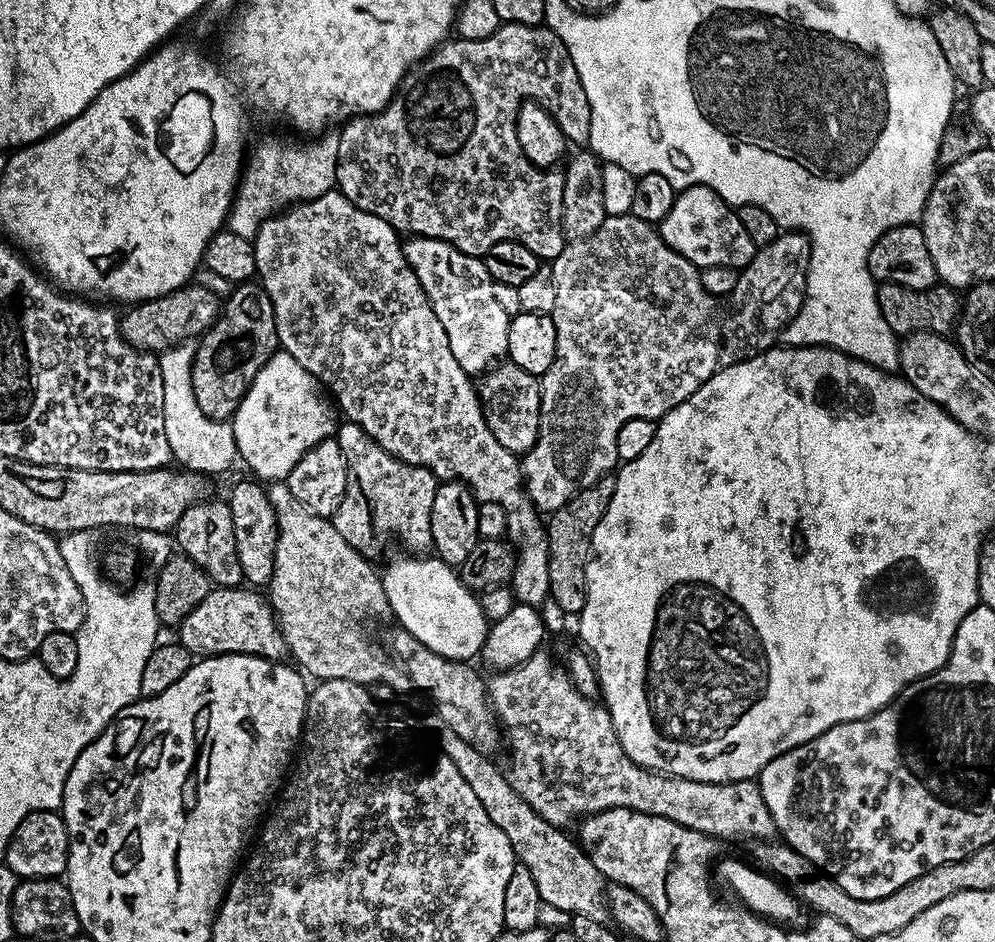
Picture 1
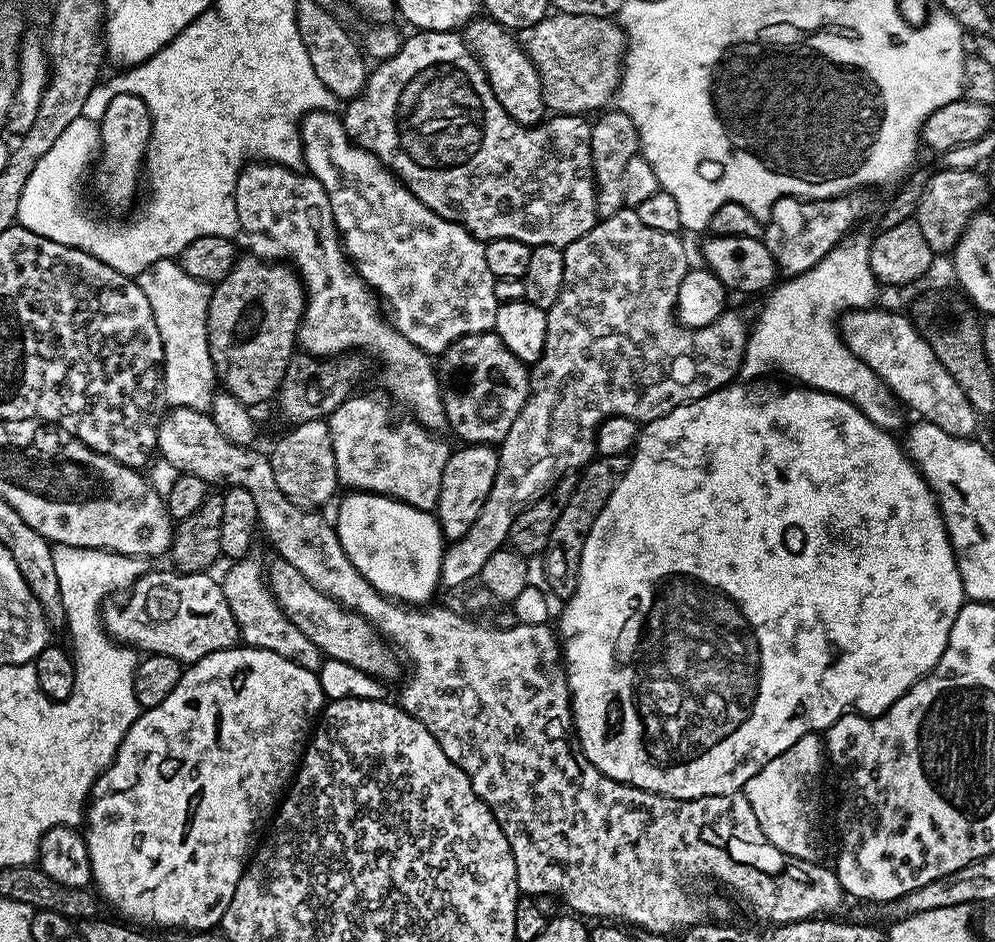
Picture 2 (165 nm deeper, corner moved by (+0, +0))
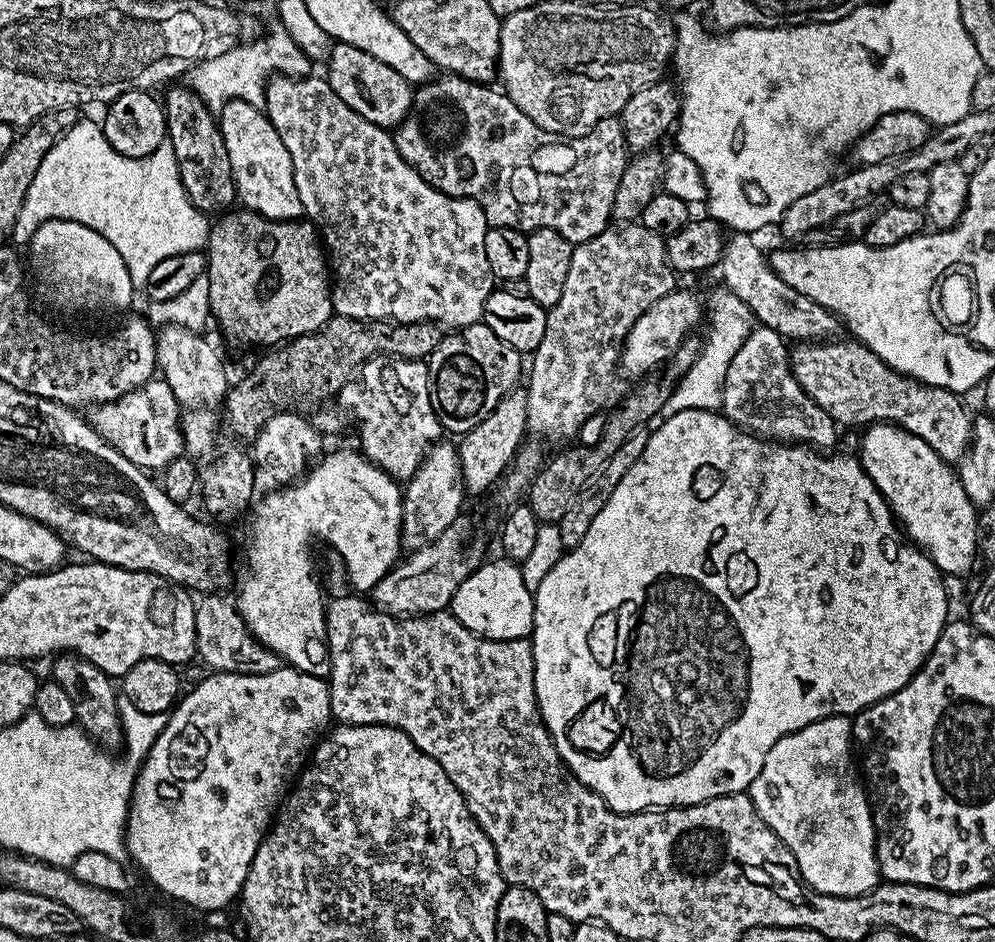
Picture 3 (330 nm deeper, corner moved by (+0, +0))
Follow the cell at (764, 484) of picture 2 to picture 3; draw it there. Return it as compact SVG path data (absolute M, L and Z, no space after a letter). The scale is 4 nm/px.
M682 410L673 416L664 416L651 429L646 442L646 450L642 450L638 462L634 462L634 466L630 466L630 470L626 470L626 474L618 482L618 486L614 486L606 506L602 506L602 510L598 510L594 522L590 522L590 530L586 530L586 538L582 538L582 542L578 542L576 548L565 551L564 555L560 557L560 561L546 574L546 578L542 578L542 586L534 589L532 598L534 622L532 623L530 643L532 661L536 667L534 670L536 705L540 707L541 721L548 727L554 746L560 757L564 759L565 766L585 786L598 793L608 803L609 808L616 812L685 808L691 804L701 804L712 800L716 796L747 793L754 778L758 778L758 770L762 770L762 762L766 758L766 754L770 754L770 746L774 746L774 742L778 742L786 734L794 734L798 730L810 726L810 722L827 716L855 717L856 713L861 712L864 708L869 708L871 704L877 704L882 698L893 696L898 690L902 690L902 686L906 686L910 682L910 678L914 678L914 674L923 666L926 658L934 650L945 624L950 620L948 592L944 589L945 577L937 568L936 563L922 549L906 539L901 525L892 514L892 508L884 501L884 495L874 486L874 482L866 474L859 459L855 455L832 455L836 454L821 454L811 446L801 446L796 442L777 442L775 439L753 434L741 427L737 421L728 419L727 416L716 410Z

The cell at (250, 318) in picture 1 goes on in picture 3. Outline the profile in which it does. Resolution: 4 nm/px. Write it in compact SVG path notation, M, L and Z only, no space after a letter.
M228 210L211 225L206 245L211 319L220 323L224 336L236 344L280 346L296 336L318 331L334 315L330 264L315 224L307 218L271 220L247 210Z

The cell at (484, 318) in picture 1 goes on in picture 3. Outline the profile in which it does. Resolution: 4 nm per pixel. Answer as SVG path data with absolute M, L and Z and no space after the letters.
M276 74L268 80L264 89L264 103L262 105L263 111L266 113L268 121L274 126L274 130L278 130L278 138L282 138L282 143L285 144L286 150L290 150L290 162L294 162L294 186L298 186L298 198L304 207L304 216L311 220L316 225L321 241L326 249L327 259L330 261L330 276L334 283L331 285L332 290L332 311L338 316L349 316L350 318L358 318L359 320L395 320L397 324L427 324L429 322L443 326L448 330L459 330L470 326L471 324L478 324L483 321L484 307L486 306L486 298L490 298L490 294L494 290L494 277L490 270L490 262L486 262L486 234L490 227L486 214L480 209L474 200L464 200L461 196L447 196L442 194L434 186L430 186L430 182L426 182L422 178L422 174L418 174L418 170L414 170L414 166L410 166L402 158L402 154L398 154L396 149L396 141L385 129L378 127L374 122L368 122L354 110L346 106L341 98L331 89L326 79L315 74L309 74L303 78L294 76L285 76L283 74Z

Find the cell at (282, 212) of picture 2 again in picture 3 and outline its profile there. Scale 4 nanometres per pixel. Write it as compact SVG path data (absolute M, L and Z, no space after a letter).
M232 100L219 109L218 123L226 142L226 154L230 154L237 201L247 211L271 220L301 219L304 207L298 198L298 186L294 186L294 162L290 162L290 150L278 138L278 130L274 130L267 115L257 105Z

